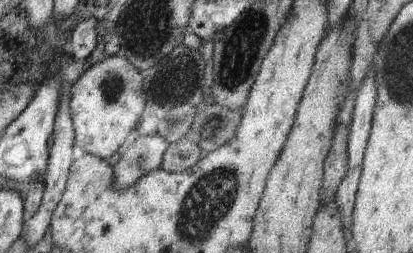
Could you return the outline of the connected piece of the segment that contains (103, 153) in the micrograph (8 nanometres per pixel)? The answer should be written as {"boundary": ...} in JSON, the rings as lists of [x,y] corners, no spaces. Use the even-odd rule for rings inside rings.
{"boundary":[[[121,52],[105,56],[100,62],[89,66],[73,84],[69,105],[79,153],[93,153],[107,160],[121,147],[126,147],[143,117],[146,94],[148,91],[143,88],[141,71]]]}

